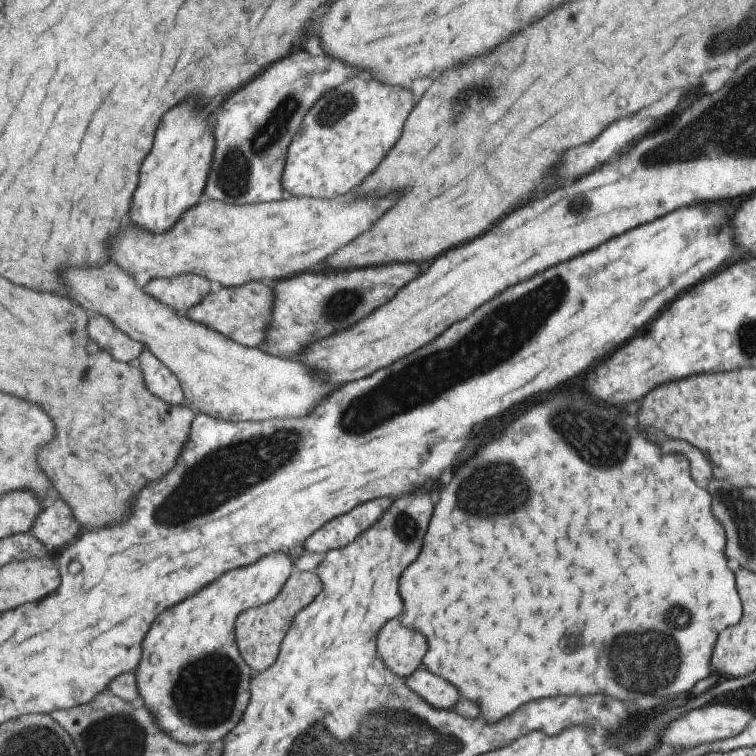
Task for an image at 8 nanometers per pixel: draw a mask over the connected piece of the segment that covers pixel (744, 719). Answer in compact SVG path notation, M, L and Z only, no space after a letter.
M709 704L697 710L691 710L683 716L679 716L677 720L669 722L661 734L659 734L659 742L661 748L655 750L679 750L679 748L697 748L697 744L713 744L713 742L721 742L721 740L729 740L735 738L749 722L753 720L753 716L741 708L731 708L731 706L721 706L721 704Z

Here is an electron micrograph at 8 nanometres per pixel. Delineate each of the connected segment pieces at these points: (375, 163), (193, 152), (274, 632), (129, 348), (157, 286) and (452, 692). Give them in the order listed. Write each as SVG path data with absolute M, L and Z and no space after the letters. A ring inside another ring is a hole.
M361 76L347 80L345 84L341 84L341 88L335 88L333 92L325 94L305 118L301 132L297 134L297 138L289 148L289 158L283 174L285 190L295 196L313 196L313 198L345 196L381 168L381 164L387 160L387 156L401 140L409 116L413 116L415 108L417 104L413 104L411 90L387 86L373 78L365 80Z
M189 100L189 104L183 102L173 108L173 112L165 116L161 132L157 132L157 140L149 160L145 160L145 168L141 168L141 188L137 188L137 196L133 196L129 216L131 226L145 228L157 236L171 232L187 212L199 206L201 196L205 196L215 162L215 150L213 132L195 102Z
M295 570L295 574L289 578L289 584L285 584L285 590L277 596L277 600L269 602L267 606L245 612L245 616L237 620L237 644L241 648L241 654L245 656L245 660L255 672L263 674L269 668L273 668L273 664L277 664L285 638L289 636L293 628L293 620L297 618L299 612L309 608L321 596L321 592L325 590L323 586L325 582L321 580L317 572L297 572Z
M95 316L89 320L89 336L91 342L97 344L103 352L111 352L117 360L127 364L139 364L145 344L129 336L125 330L117 328L117 324L107 316Z
M187 274L179 278L159 278L143 282L143 290L157 298L159 302L175 308L181 316L187 316L195 306L203 304L211 296L211 280L197 274Z
M419 668L411 678L407 678L407 684L439 710L455 710L461 702L459 690L445 678L431 674L427 668Z

